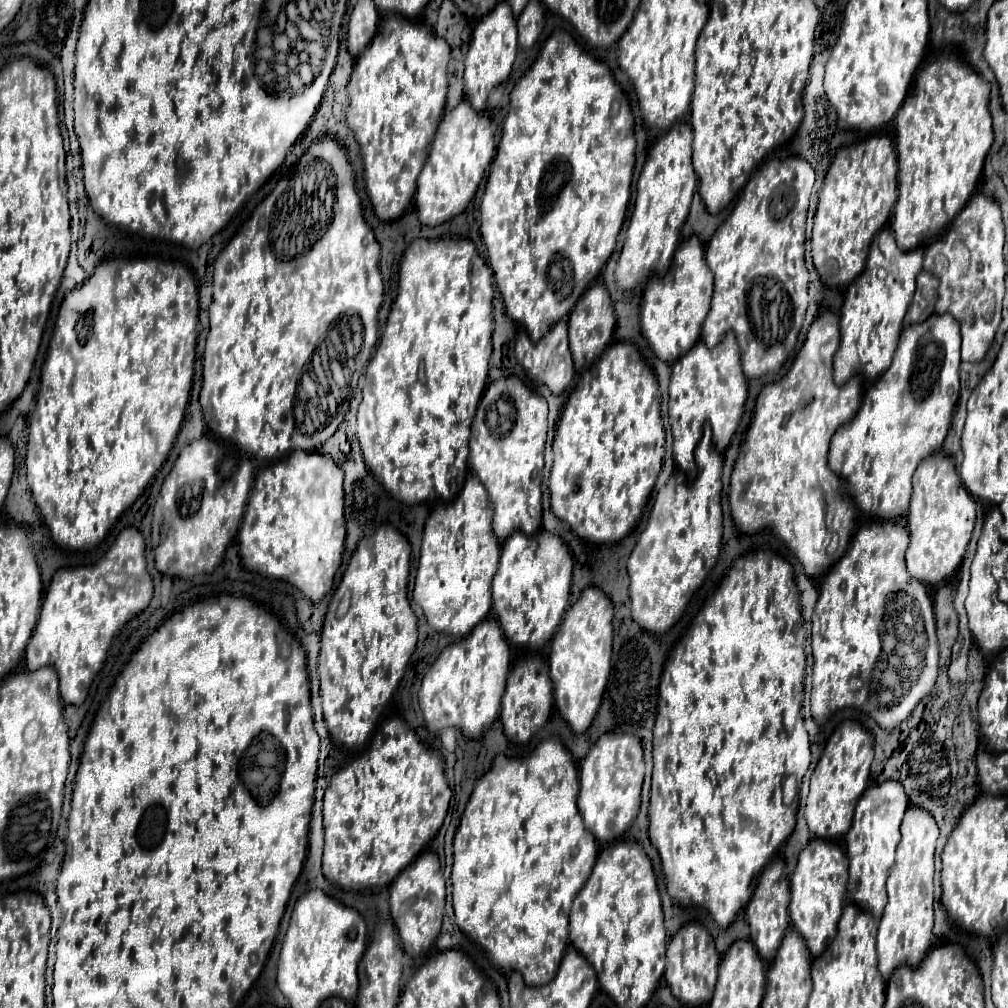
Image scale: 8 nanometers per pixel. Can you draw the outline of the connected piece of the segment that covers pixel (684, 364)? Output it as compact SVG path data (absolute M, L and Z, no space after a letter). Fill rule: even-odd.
M728 331L716 347L706 347L698 341L686 355L676 359L672 365L670 387L668 387L668 415L674 435L674 461L686 473L692 473L694 449L702 437L702 425L708 421L712 427L712 439L718 451L724 451L738 427L748 395L746 377L742 373L742 359L736 337Z

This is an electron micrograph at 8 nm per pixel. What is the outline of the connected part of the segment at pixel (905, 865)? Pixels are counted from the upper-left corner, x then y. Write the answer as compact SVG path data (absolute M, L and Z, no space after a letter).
M910 805L902 825L902 841L896 847L896 861L890 869L886 891L888 903L880 919L876 953L878 969L888 979L896 965L908 963L912 967L920 965L932 947L932 927L934 927L934 849L938 841L938 825L934 817L916 805Z

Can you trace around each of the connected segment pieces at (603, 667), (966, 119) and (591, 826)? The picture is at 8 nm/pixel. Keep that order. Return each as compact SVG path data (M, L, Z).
M586 587L566 611L564 621L552 637L550 679L554 683L554 699L560 715L570 723L574 733L584 733L600 707L612 659L612 619L614 605L608 595L598 587Z
M940 53L926 59L914 77L914 85L904 105L896 113L896 149L898 149L898 201L892 219L896 243L908 251L920 243L938 237L954 221L978 187L984 157L992 145L992 119L988 111L990 83L982 79L962 57Z
M604 733L588 751L580 765L578 809L588 831L600 843L612 843L624 835L640 809L640 791L644 781L644 751L630 733Z

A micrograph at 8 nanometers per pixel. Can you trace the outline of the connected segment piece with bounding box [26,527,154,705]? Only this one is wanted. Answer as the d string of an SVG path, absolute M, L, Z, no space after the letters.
M136 527L122 529L98 563L58 569L44 597L34 635L26 647L28 671L54 665L62 699L72 705L82 705L92 679L102 669L112 637L130 617L148 607L152 587L154 583L146 567L146 543Z

